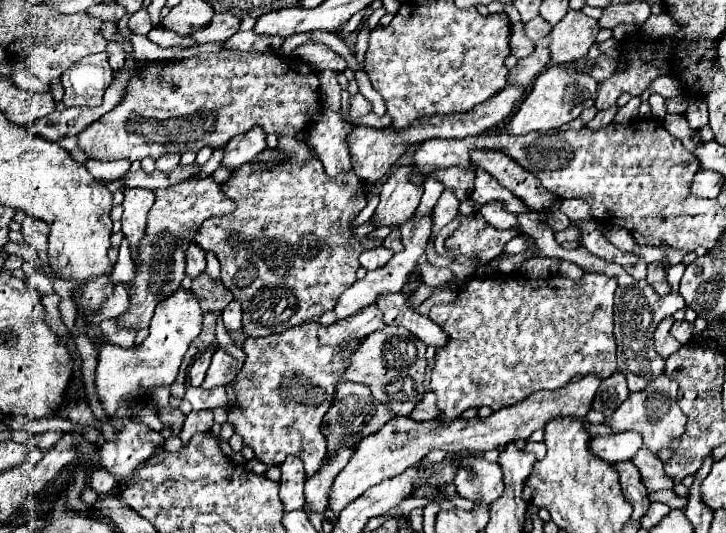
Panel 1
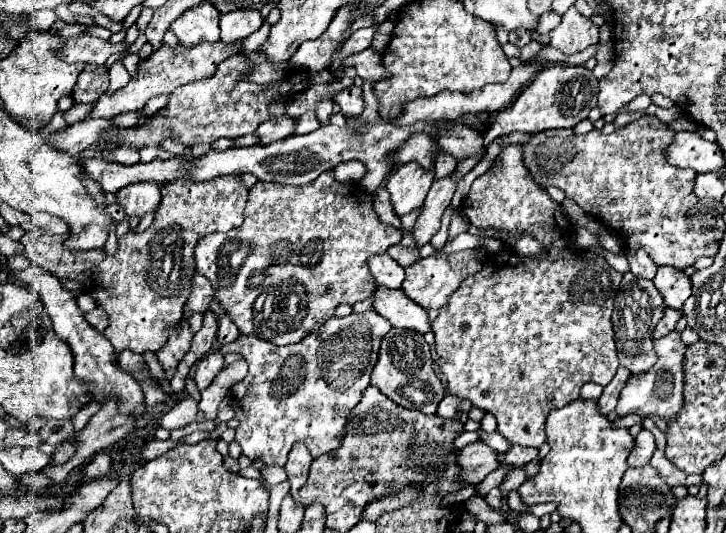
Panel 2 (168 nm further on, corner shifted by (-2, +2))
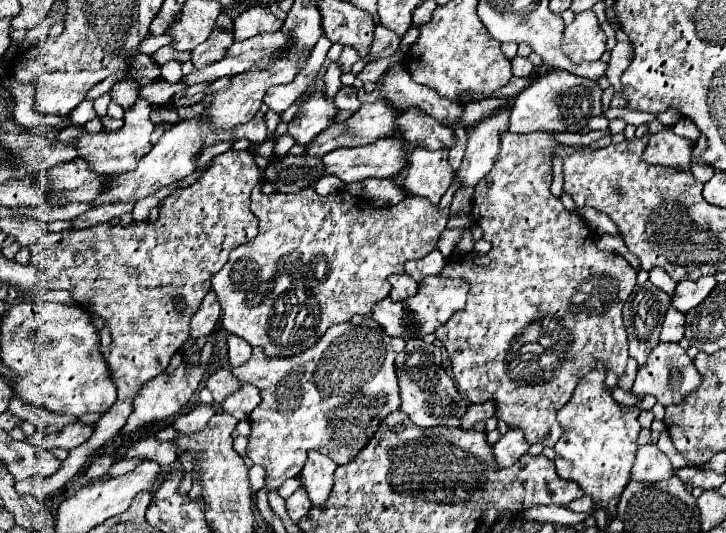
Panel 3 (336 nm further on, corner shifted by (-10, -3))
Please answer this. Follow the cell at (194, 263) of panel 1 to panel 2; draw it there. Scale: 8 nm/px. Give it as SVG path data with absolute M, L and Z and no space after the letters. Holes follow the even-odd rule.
M195 275L193 277L193 287L191 287L191 295L187 299L185 305L185 319L189 319L193 313L207 313L211 309L211 301L213 301L213 289L211 283L207 281L207 277L203 275Z

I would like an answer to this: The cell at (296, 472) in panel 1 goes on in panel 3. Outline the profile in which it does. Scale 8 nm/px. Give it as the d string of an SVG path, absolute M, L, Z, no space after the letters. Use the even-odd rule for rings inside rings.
M309 450L307 462L299 476L313 506L319 506L321 502L327 500L327 494L331 492L331 486L333 486L335 468L337 464L331 458L319 454L317 450Z

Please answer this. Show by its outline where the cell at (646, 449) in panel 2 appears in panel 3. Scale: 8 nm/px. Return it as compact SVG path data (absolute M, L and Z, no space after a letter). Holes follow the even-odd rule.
M645 444L637 450L637 462L632 468L632 479L653 484L675 476L675 468L669 458L657 448L657 444Z

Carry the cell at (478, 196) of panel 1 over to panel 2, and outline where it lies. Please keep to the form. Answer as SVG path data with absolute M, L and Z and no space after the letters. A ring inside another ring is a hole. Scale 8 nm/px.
M505 143L501 145L501 153L499 153L499 165L493 165L487 173L483 173L481 177L477 177L471 185L471 191L463 203L463 211L467 215L467 219L471 221L471 225L479 227L479 229L497 229L501 233L511 233L511 235L523 235L529 233L533 235L543 249L545 257L521 257L513 247L505 247L503 251L489 255L489 259L483 263L481 271L477 271L473 277L467 277L461 287L451 295L449 303L439 309L437 319L431 323L431 329L435 333L435 347L439 353L439 365L443 375L447 377L447 391L459 399L469 399L473 403L473 407L479 407L483 411L489 411L497 417L499 421L499 433L513 445L521 445L521 447L541 447L545 443L545 419L549 415L551 409L555 407L563 407L569 401L573 401L575 397L579 397L579 389L585 383L599 383L599 385L607 385L619 367L619 359L617 359L617 351L615 351L615 341L613 341L613 325L611 325L611 311L613 311L613 299L617 295L619 283L623 279L623 275L619 271L615 271L603 255L597 253L575 253L574 244L571 244L571 224L565 219L561 205L555 203L543 187L535 185L535 181L531 179L531 173L527 171L527 167L523 165L523 151L521 151L521 143Z

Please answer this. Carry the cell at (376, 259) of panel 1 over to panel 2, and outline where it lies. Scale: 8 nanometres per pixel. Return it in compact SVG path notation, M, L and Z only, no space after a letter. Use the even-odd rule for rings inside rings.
M387 253L373 255L369 259L369 269L371 269L371 275L375 277L377 285L383 285L387 289L401 289L401 283L405 279L405 271Z

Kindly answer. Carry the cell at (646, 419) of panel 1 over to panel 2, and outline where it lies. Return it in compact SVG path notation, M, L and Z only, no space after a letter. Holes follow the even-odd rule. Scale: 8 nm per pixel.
M673 331L657 339L655 351L657 351L657 363L647 373L631 375L627 385L623 387L619 403L615 407L617 415L637 413L647 419L651 419L653 415L659 415L665 421L675 419L679 415L683 407L683 361L685 361L685 345L681 341L681 335Z

